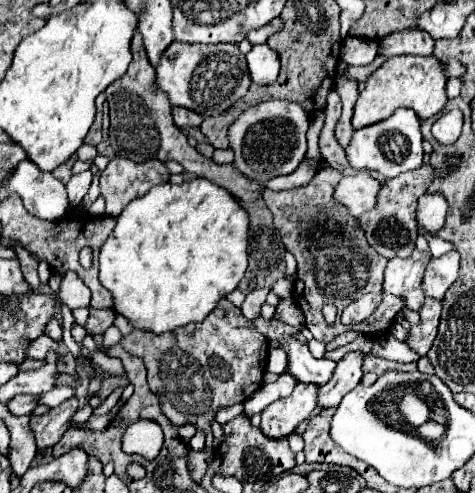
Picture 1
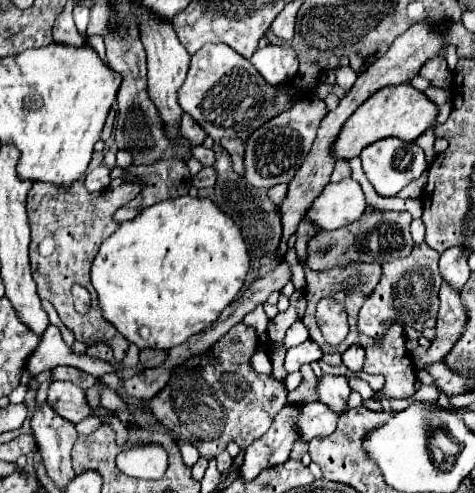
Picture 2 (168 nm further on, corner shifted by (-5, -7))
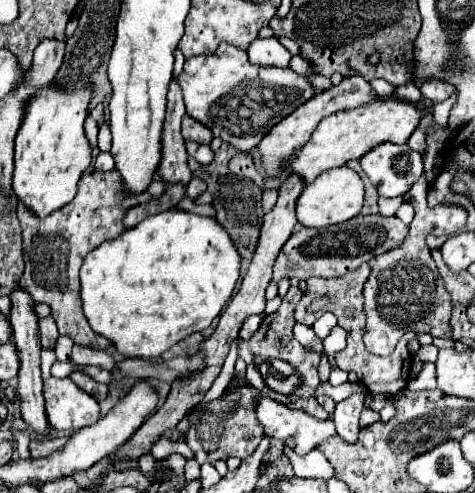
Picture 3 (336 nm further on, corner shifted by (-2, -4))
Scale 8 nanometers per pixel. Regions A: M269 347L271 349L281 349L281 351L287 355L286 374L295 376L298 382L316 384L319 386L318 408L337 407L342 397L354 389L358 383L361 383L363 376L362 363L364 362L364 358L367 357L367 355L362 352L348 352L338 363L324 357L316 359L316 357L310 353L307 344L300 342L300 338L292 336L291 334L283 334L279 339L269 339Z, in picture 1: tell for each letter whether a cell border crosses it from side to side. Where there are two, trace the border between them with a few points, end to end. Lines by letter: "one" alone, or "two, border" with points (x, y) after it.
A: two, border (336, 363), (329, 379), (319, 387)

